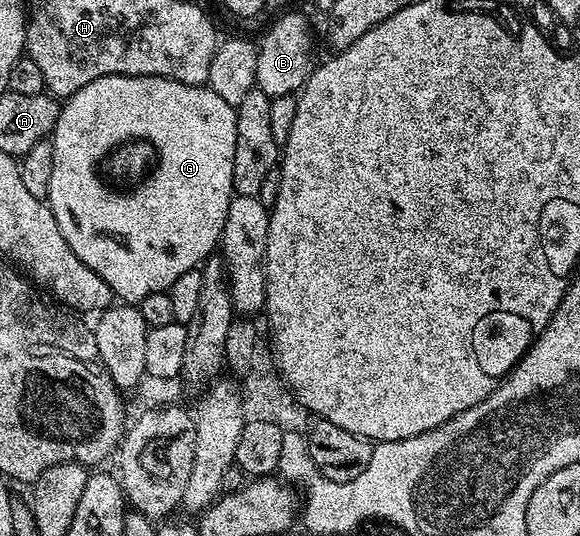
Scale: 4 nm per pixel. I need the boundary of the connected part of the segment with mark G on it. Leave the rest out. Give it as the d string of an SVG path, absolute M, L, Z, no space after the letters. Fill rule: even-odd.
M108 75L107 77L99 77L95 81L91 81L91 85L83 85L83 89L79 89L76 93L68 96L61 103L61 112L57 118L57 124L51 136L53 144L53 169L51 171L51 185L49 186L49 197L47 200L48 207L53 211L55 221L63 237L66 238L67 245L74 250L75 256L83 261L94 270L95 273L110 286L114 296L118 300L124 301L129 305L140 305L143 297L147 297L151 293L159 293L160 291L168 291L169 286L175 281L175 277L183 277L183 273L194 270L198 265L204 264L210 255L218 250L221 242L221 234L223 233L223 225L227 221L227 209L230 201L233 200L235 194L233 189L233 158L235 157L235 137L237 136L237 113L234 104L223 101L223 97L219 97L219 93L215 93L212 87L202 85L187 85L180 83L174 79L165 79L162 75Z

